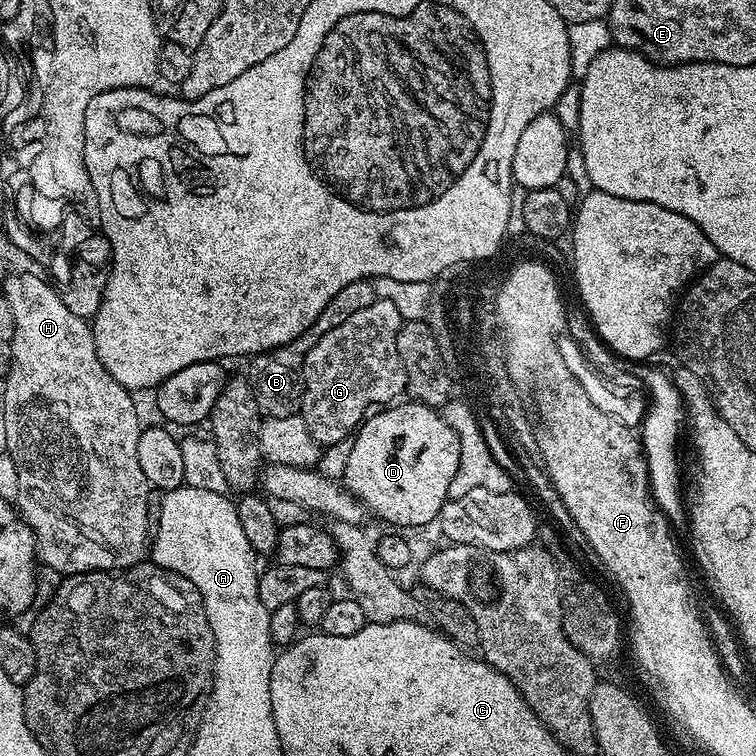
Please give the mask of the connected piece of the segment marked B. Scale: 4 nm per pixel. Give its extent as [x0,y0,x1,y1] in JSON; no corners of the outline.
[246,280,376,418]

